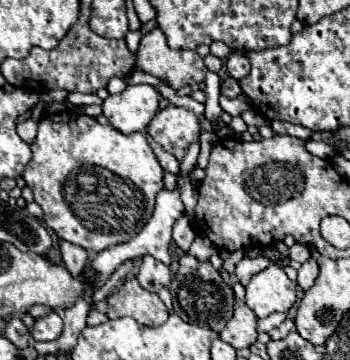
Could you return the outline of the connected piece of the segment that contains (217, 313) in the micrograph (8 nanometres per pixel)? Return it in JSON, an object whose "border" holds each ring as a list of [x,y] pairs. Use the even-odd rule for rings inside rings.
{"border":[[[184,254],[178,260],[180,268],[176,278],[170,284],[170,292],[172,292],[172,304],[174,304],[174,312],[188,324],[196,324],[202,328],[210,328],[214,332],[222,332],[226,322],[232,318],[234,314],[234,306],[236,306],[236,296],[234,290],[226,284],[226,280],[222,278],[220,270],[216,270],[212,266],[210,260],[196,260],[190,254]]]}

